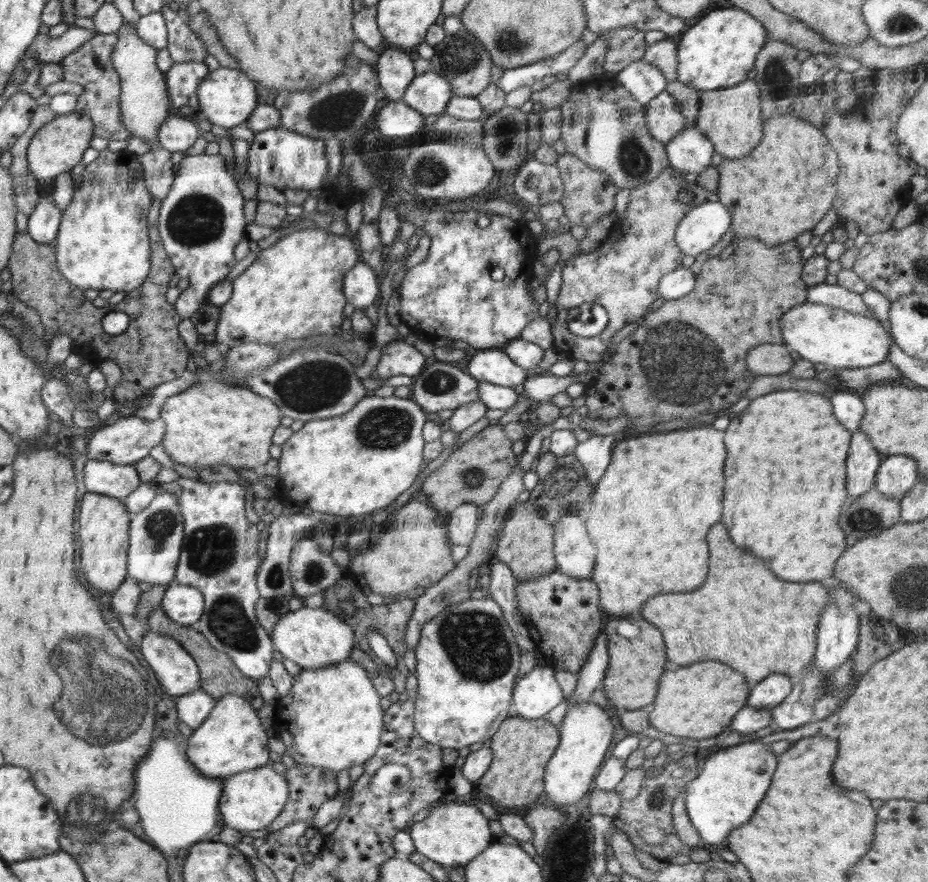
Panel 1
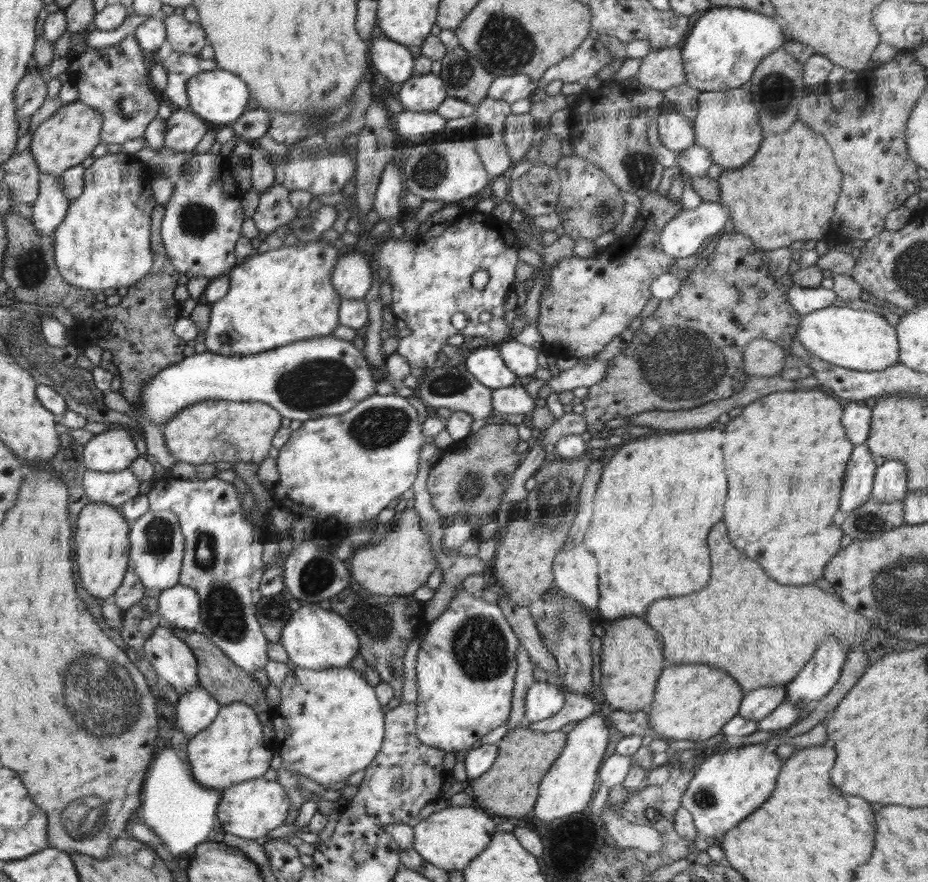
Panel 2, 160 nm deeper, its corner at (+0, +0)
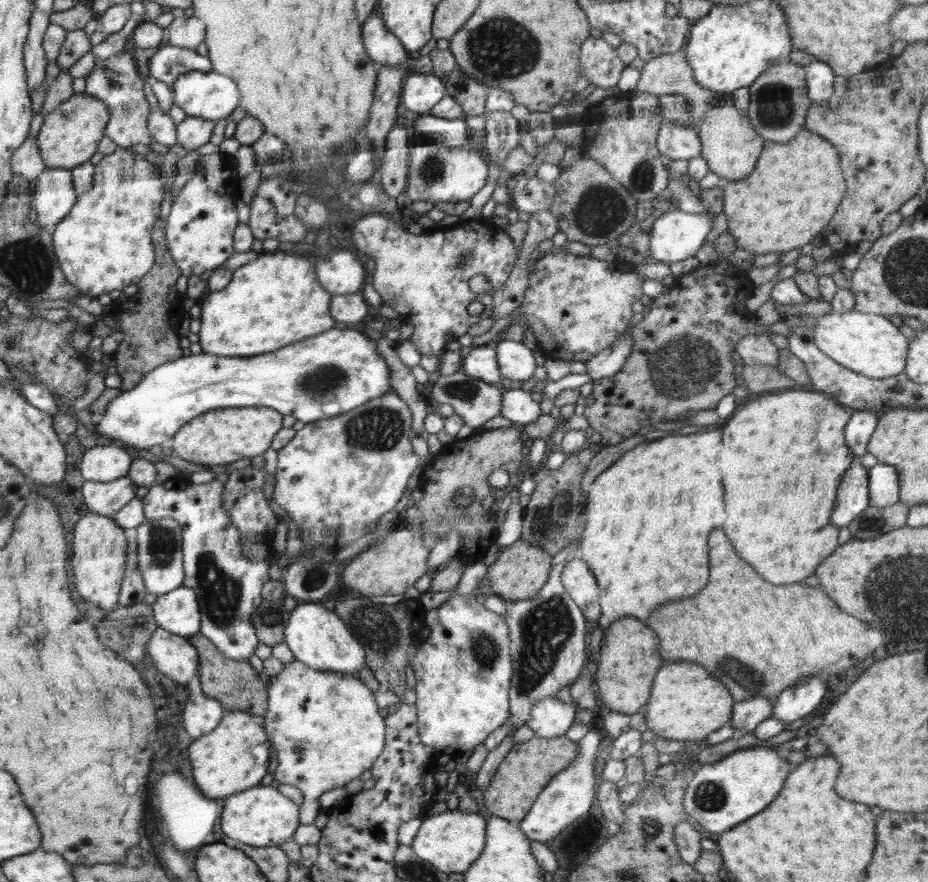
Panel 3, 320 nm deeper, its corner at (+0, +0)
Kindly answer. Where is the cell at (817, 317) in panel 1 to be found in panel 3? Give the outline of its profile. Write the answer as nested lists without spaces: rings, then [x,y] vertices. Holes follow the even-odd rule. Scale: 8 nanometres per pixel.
[[[855,309],[848,312],[829,312],[816,320],[813,336],[818,350],[842,366],[868,378],[888,378],[904,371],[909,339],[886,317],[862,313]]]

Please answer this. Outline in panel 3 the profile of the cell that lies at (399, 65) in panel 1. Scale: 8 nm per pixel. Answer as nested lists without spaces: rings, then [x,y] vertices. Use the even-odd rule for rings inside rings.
[[[378,11],[373,12],[361,25],[363,43],[368,56],[381,65],[398,66],[406,63],[408,51],[386,28]]]

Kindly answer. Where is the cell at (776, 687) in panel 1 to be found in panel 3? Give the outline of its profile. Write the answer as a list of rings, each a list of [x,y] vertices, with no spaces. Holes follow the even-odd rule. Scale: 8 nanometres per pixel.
[[[762,695],[751,698],[748,702],[736,704],[729,723],[735,730],[743,729],[751,734],[757,724],[771,716],[773,704],[774,700],[764,698]]]

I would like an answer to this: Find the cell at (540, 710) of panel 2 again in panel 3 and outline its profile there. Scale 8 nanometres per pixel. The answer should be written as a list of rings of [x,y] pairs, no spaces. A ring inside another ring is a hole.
[[[553,696],[539,700],[530,711],[526,724],[536,737],[556,738],[572,726],[575,708]]]

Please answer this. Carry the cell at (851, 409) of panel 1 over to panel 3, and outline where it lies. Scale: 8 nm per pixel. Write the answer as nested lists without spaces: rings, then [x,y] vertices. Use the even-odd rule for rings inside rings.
[[[870,411],[852,412],[844,434],[846,434],[846,444],[855,456],[861,458],[867,454],[867,446],[879,417],[880,415]]]

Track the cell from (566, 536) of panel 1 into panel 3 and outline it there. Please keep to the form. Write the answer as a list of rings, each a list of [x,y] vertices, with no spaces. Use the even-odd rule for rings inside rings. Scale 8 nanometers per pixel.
[[[579,556],[567,562],[561,574],[561,581],[585,618],[598,620],[602,615],[601,606],[598,606],[598,586],[586,562]]]

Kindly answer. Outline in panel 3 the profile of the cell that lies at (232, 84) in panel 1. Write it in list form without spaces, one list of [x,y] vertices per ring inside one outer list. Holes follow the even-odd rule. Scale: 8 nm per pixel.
[[[212,70],[190,71],[174,81],[172,90],[173,104],[180,106],[187,117],[199,117],[210,121],[220,121],[230,116],[236,110],[241,93],[234,79]]]

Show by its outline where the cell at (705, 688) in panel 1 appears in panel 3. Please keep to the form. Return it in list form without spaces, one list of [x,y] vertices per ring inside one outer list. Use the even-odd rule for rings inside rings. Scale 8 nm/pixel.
[[[674,662],[662,666],[654,678],[652,696],[641,710],[647,728],[656,737],[670,740],[705,739],[708,734],[729,722],[734,700],[730,692],[694,662]]]

